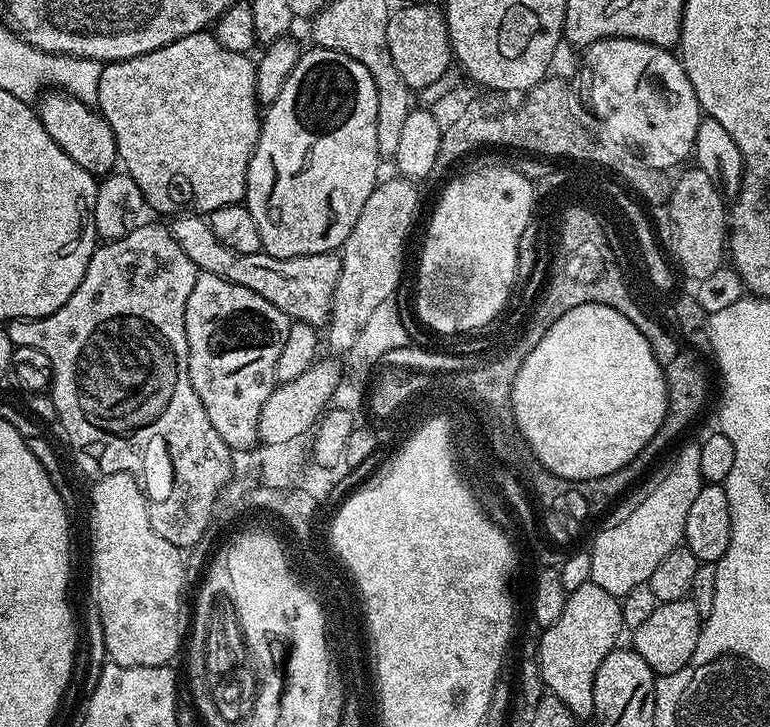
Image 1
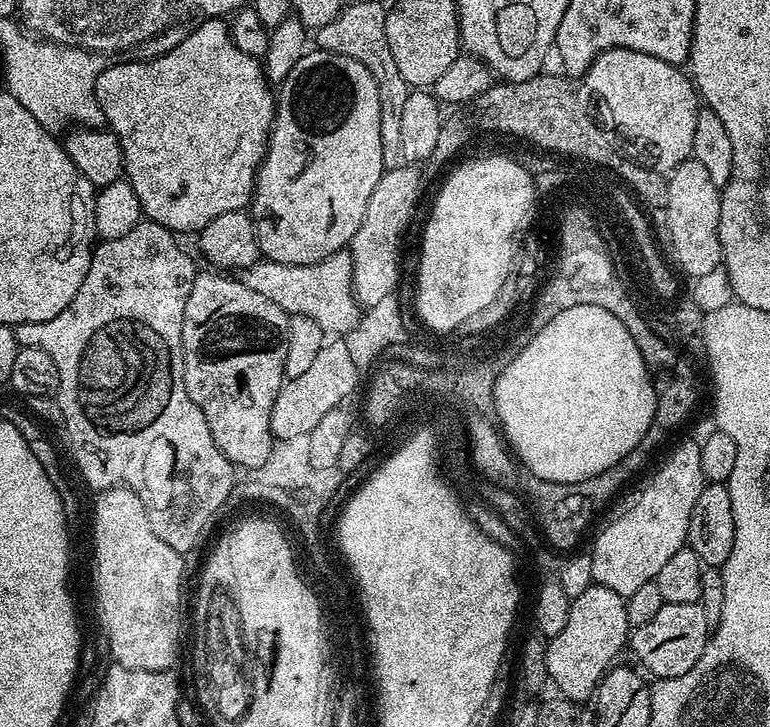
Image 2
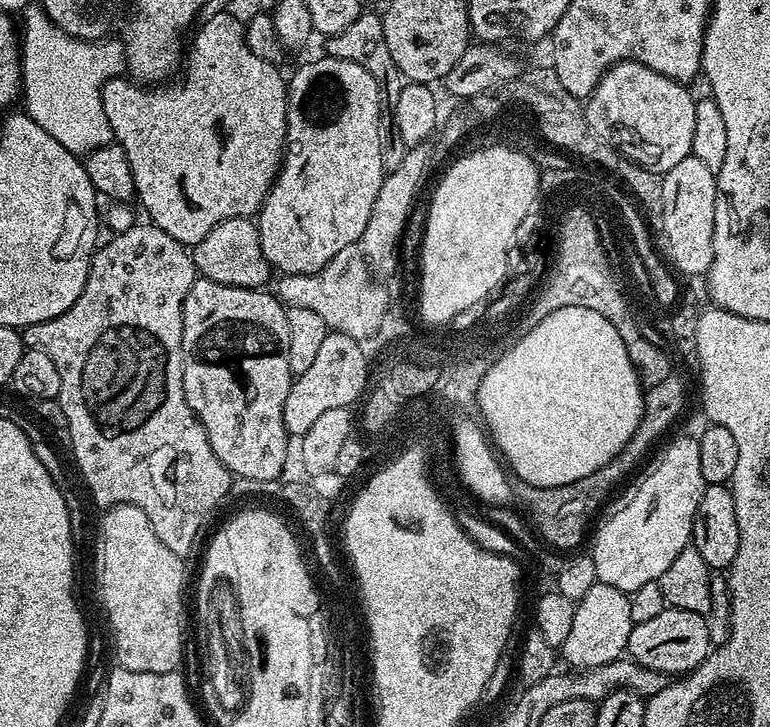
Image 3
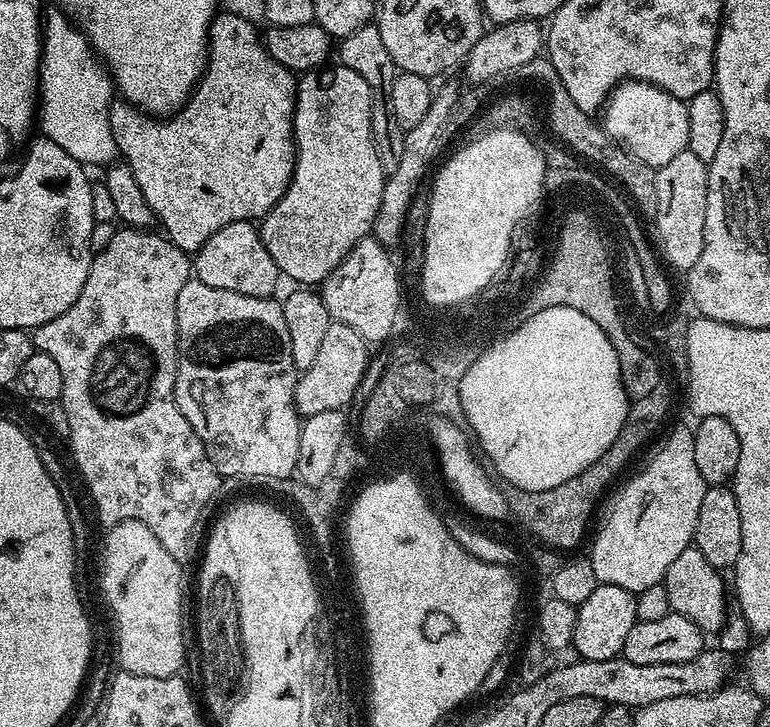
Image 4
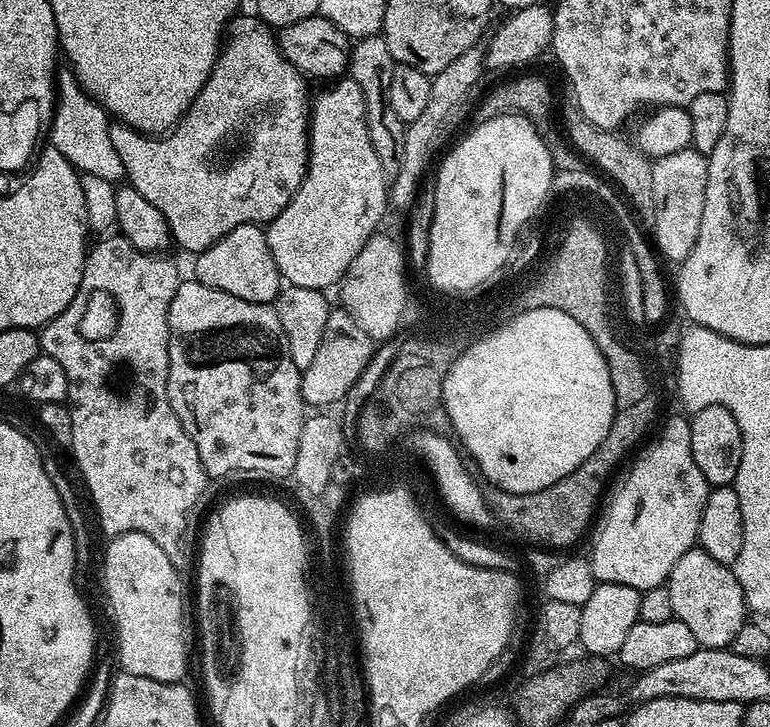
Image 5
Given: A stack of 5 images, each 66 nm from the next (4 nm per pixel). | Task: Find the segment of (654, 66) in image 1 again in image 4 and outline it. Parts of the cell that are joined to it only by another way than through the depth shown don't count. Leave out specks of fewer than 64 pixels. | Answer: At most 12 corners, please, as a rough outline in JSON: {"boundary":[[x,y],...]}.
{"boundary":[[625,81],[602,127],[653,170],[688,147],[685,101]]}

